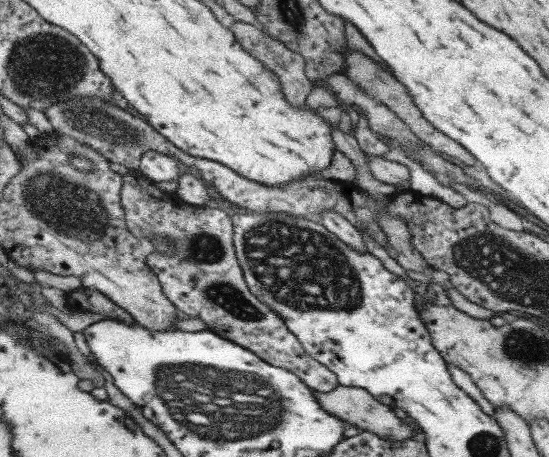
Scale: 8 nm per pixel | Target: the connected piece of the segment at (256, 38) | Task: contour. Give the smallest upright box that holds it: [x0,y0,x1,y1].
[231,21,314,107]

